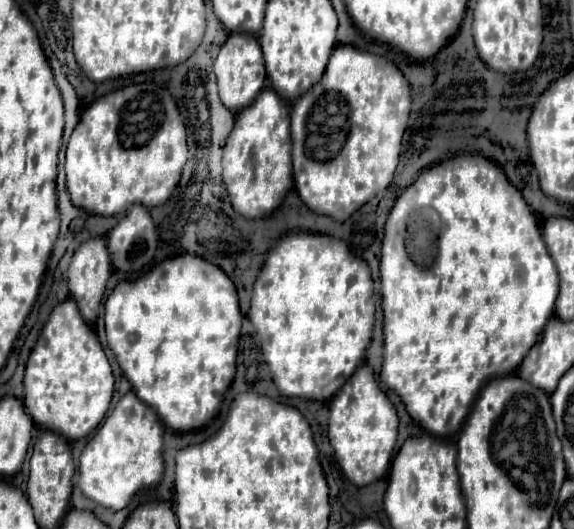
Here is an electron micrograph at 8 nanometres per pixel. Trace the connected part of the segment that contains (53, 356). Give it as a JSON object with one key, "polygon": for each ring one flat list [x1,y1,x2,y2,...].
{"polygon":[[65,299,55,305,25,367,25,409,33,421,65,439,81,439,105,417,113,395,113,371,95,331,79,317,75,301]]}

